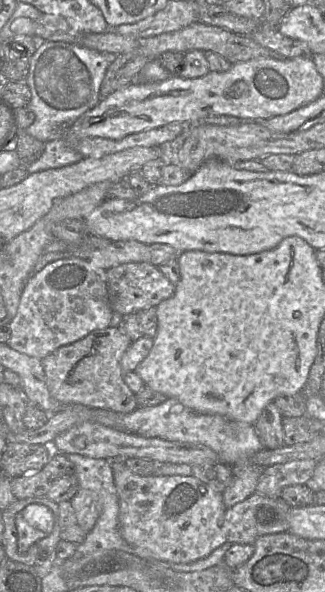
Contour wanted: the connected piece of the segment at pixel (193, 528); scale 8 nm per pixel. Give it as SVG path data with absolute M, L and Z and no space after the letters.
M116 461L111 463L114 475L114 483L117 490L117 495L119 499L119 525L120 525L120 533L123 539L133 548L141 550L137 552L138 555L142 557L150 557L151 559L155 559L158 561L164 561L169 563L177 563L177 564L188 564L191 562L195 562L202 558L207 557L211 554L215 549L223 545L227 542L226 535L223 532L222 525L224 521L224 516L227 511L223 501L223 493L215 490L210 485L200 481L194 476L178 476L178 475L170 475L170 476L139 476L133 473L126 465L125 462Z

